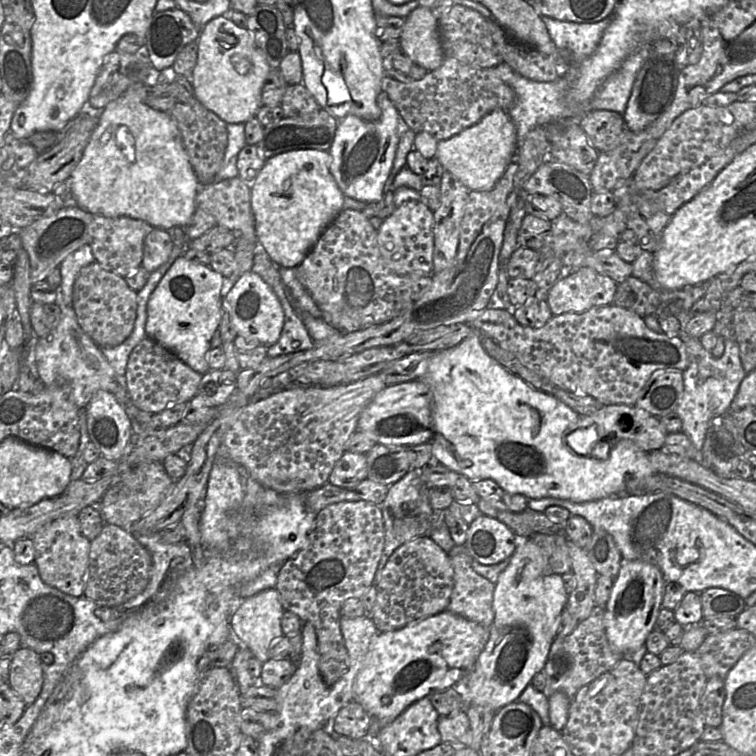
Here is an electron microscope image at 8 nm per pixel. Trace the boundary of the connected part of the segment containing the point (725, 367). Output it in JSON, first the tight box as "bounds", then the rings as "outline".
{"bounds":[675,337,747,452],"outline":[[[734,337],[724,339],[724,353],[719,358],[715,358],[702,345],[698,345],[698,351],[691,356],[691,361],[682,374],[684,393],[675,412],[682,421],[681,432],[700,452],[708,430],[713,426],[713,420],[729,411],[740,384],[747,375],[741,363],[740,348],[736,339]]]}

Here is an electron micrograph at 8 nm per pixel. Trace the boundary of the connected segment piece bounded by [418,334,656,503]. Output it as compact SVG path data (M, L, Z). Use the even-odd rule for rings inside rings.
M470 334L469 337L465 338L462 342L452 348L432 352L428 359L427 372L423 378L418 380L424 381L431 392L433 437L430 440L430 443L434 461L437 461L450 470L465 476L470 481L492 479L506 493L522 494L528 499L553 497L581 503L599 500L609 496L625 495L626 492L639 488L641 480L656 473L649 459L650 452L641 450L634 442L628 439L616 441L616 443L610 447L610 453L606 459L597 459L596 457L577 454L573 451L568 446L566 437L571 431L577 429L576 424L578 423L581 415L565 403L558 400L552 394L533 388L519 376L511 373L508 369L503 367L485 351L481 345L480 335L478 334Z

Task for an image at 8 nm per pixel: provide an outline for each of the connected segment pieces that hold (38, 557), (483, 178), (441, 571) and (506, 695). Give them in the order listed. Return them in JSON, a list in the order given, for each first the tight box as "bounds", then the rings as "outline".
[{"bounds":[33,514,90,596],"outline":[[[77,514],[60,517],[33,537],[35,561],[41,580],[57,590],[74,596],[84,596],[89,566],[90,540],[83,534]]]},{"bounds":[435,109,517,191],"outline":[[[496,109],[450,139],[438,141],[435,158],[439,160],[444,171],[451,173],[470,190],[489,191],[514,160],[517,147],[514,122],[507,112]]]},{"bounds":[368,536,454,632],"outline":[[[418,536],[389,556],[376,585],[375,604],[368,613],[379,632],[397,630],[410,622],[447,609],[454,585],[448,553],[429,536]]]},{"bounds":[454,538,568,712],"outline":[[[519,538],[507,567],[500,573],[495,584],[494,620],[489,628],[489,639],[473,669],[454,686],[466,706],[483,706],[497,712],[505,705],[518,701],[524,689],[531,684],[534,675],[544,668],[558,630],[559,618],[568,601],[568,595],[562,576],[553,572],[541,548],[530,538]]]}]

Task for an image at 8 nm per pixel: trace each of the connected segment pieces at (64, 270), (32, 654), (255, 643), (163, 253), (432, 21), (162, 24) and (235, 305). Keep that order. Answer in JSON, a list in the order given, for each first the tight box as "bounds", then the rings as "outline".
[{"bounds":[59,244,95,305],"outline":[[[86,244],[72,254],[70,254],[61,264],[61,284],[59,290],[64,303],[67,305],[72,305],[72,295],[74,282],[80,270],[95,262],[95,258],[92,254],[91,246]]]},{"bounds":[7,647,44,706],"outline":[[[20,647],[10,659],[7,682],[27,706],[33,704],[44,682],[40,654],[30,648]]]},{"bounds":[230,588,284,663],"outline":[[[275,588],[263,590],[253,596],[244,598],[239,608],[230,618],[230,628],[236,637],[252,655],[262,663],[269,659],[271,645],[283,636],[281,618],[284,608]]]},{"bounds":[141,228,174,273],"outline":[[[153,228],[144,240],[141,266],[153,273],[168,260],[173,248],[174,242],[169,232]]]},{"bounds":[399,7,445,72],"outline":[[[417,7],[405,19],[399,44],[403,54],[428,72],[439,68],[445,59],[438,20],[425,7]]]},{"bounds":[146,8,199,71],"outline":[[[180,8],[155,13],[146,36],[153,68],[162,71],[172,67],[180,51],[199,35],[190,16]]]},{"bounds":[223,271,284,347],"outline":[[[253,271],[243,274],[223,299],[237,335],[258,341],[266,347],[279,339],[284,324],[284,311],[272,287],[260,275]]]}]

